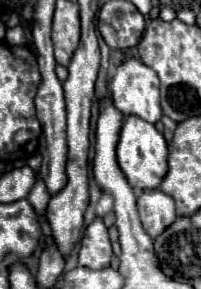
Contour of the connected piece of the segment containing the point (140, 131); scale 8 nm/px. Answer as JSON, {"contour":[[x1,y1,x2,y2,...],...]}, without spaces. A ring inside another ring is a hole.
{"contour":[[133,114,125,116,117,144,117,162,133,188,141,190,159,188,163,176,167,174,167,142,151,122,145,122,143,118]]}

